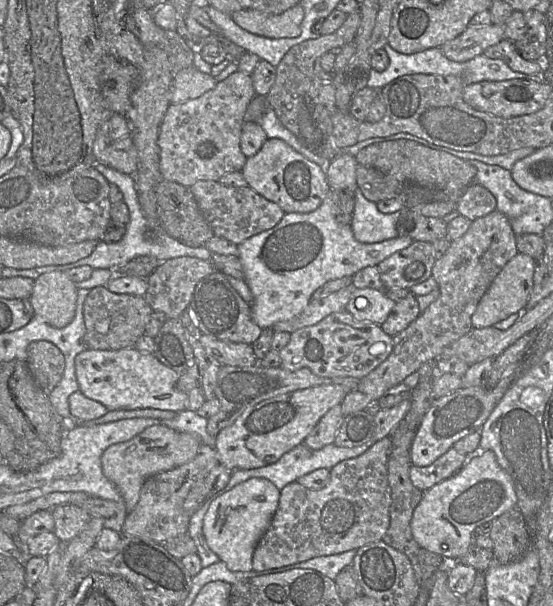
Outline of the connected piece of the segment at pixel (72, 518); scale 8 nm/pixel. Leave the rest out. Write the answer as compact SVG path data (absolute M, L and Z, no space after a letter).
M73 504L56 506L51 514L55 522L53 533L64 544L77 536L91 518L82 508Z

